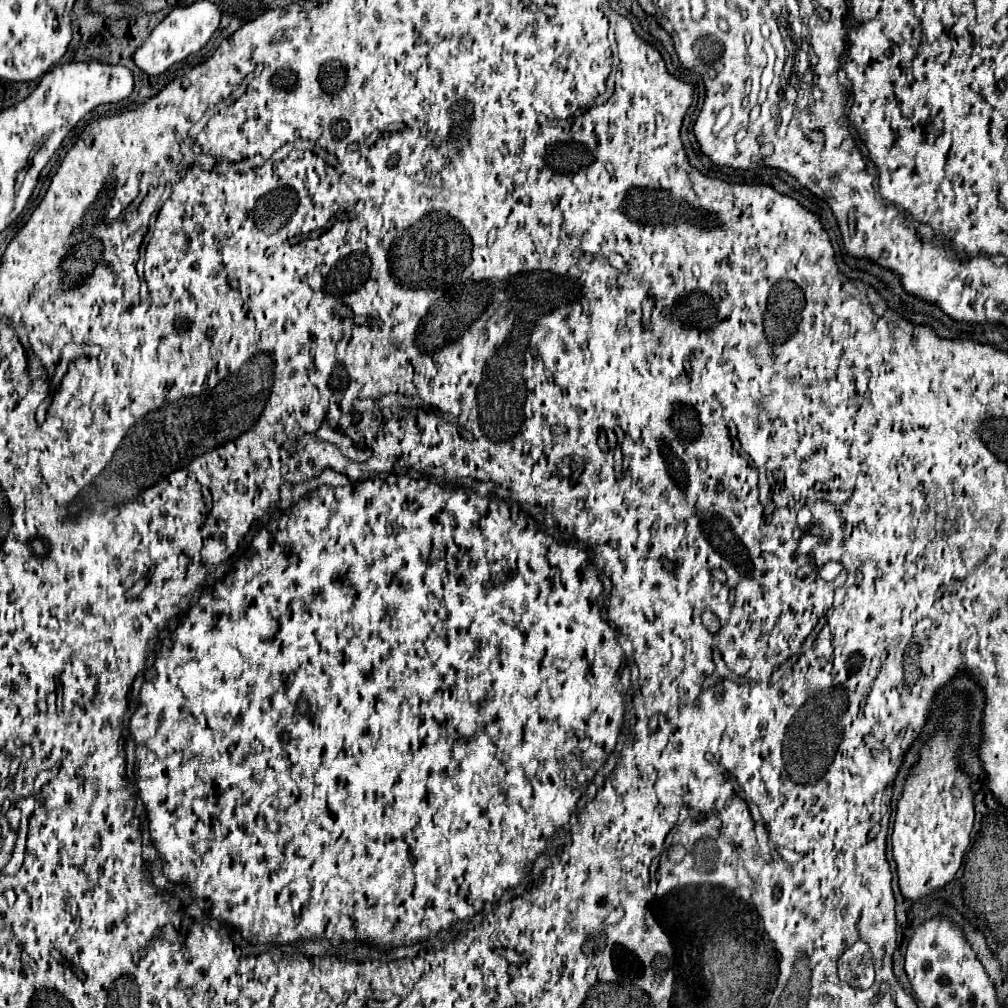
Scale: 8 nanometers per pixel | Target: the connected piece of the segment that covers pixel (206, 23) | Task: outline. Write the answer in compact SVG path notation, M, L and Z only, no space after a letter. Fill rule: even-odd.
M198 1L184 9L174 9L168 13L152 31L152 37L144 43L144 47L137 49L134 62L145 73L150 75L166 71L170 65L186 59L192 53L198 53L210 39L210 35L220 25L220 9L210 1Z

